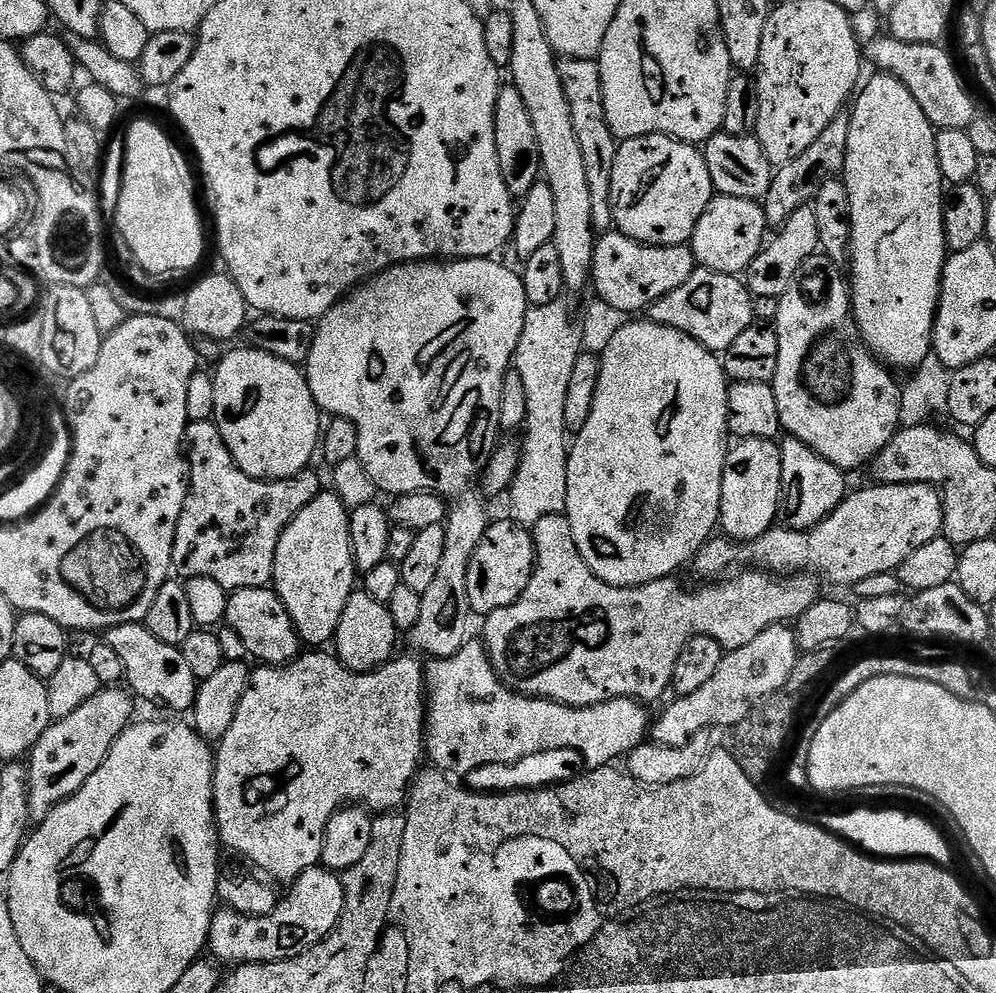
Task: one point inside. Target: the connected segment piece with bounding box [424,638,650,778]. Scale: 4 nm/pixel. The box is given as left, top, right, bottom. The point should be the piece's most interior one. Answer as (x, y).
(472, 718)

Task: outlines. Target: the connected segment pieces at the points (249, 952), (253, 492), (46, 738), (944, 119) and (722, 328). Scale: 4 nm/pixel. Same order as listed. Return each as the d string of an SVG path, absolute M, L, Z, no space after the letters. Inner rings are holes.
M317 866L307 868L296 880L291 881L288 897L281 899L272 912L264 916L244 915L235 909L224 906L212 917L212 925L208 931L207 951L217 961L225 960L228 966L241 964L273 964L276 960L288 960L297 956L299 952L305 952L307 948L314 947L319 940L327 938L336 925L340 923L340 915L344 912L344 881L337 873Z
M215 419L194 420L184 429L188 462L188 493L182 514L178 518L172 547L172 566L181 577L205 576L214 578L229 594L243 588L266 588L272 584L276 547L286 526L302 509L319 496L322 485L312 470L294 474L285 480L250 478L234 462Z
M104 686L86 702L82 702L82 706L78 706L78 710L53 719L51 726L44 731L42 738L38 738L38 742L26 757L29 821L39 822L46 819L50 810L54 810L63 800L69 800L87 782L90 774L94 774L94 770L98 770L98 766L102 766L106 754L112 748L112 743L123 734L129 724L133 723L131 699L133 700L133 697L123 687Z
M883 34L872 45L867 45L866 52L872 55L881 73L898 78L914 94L914 102L922 106L922 114L930 118L937 129L963 128L970 126L972 117L978 108L972 105L972 96L966 85L956 73L957 61L948 57L948 52L940 44L915 44L894 39L890 34ZM956 63L956 64L955 64Z
M697 267L678 290L666 294L661 300L654 302L650 309L650 319L655 324L670 326L690 338L694 338L702 346L706 346L710 351L717 354L727 352L728 347L754 322L754 297L748 290L747 283L739 275L727 276L721 272L711 272L708 268Z

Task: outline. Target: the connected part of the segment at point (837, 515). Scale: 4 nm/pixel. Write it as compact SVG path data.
M877 483L876 488L864 488L861 492L856 490L849 491L844 500L838 507L831 512L822 522L818 522L818 526L813 528L798 529L785 528L783 526L774 526L766 534L762 534L758 539L751 541L750 548L752 548L752 556L757 560L757 565L763 566L768 570L795 570L800 574L815 574L817 577L829 580L832 584L848 584L848 586L855 586L858 582L862 582L862 578L870 578L873 574L879 572L896 572L902 562L906 562L906 558L910 558L910 554L914 554L914 550L918 550L918 546L926 546L926 542L937 539L941 535L944 527L944 511L942 510L942 502L940 501L940 494L936 489L928 484L881 484Z

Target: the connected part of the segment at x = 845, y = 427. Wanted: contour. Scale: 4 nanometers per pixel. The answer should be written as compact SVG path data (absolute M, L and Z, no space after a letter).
M836 280L821 300L807 300L793 286L779 297L774 327L778 334L778 370L771 385L778 402L780 427L791 439L806 442L826 462L845 470L860 468L879 455L901 427L899 418L901 385L891 371L873 356L860 339L852 317L852 297L847 283Z

